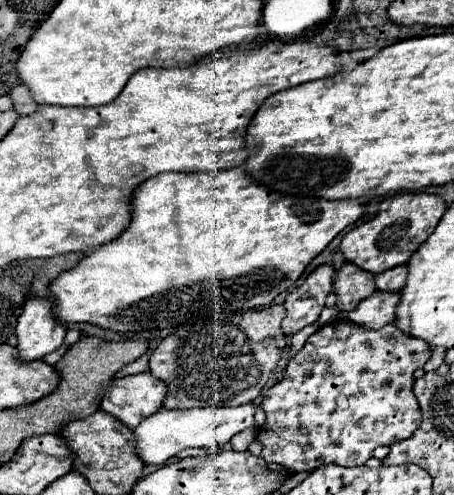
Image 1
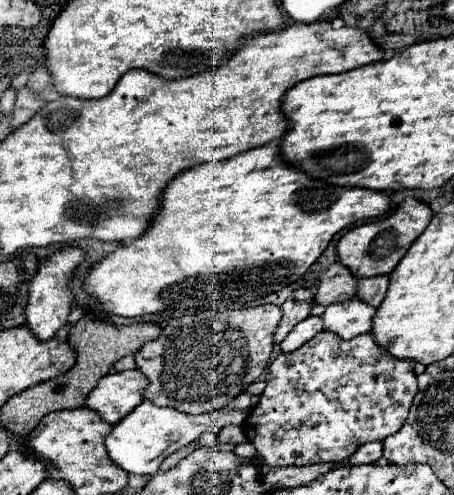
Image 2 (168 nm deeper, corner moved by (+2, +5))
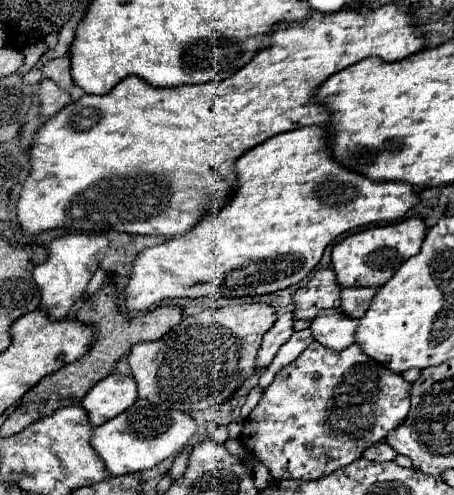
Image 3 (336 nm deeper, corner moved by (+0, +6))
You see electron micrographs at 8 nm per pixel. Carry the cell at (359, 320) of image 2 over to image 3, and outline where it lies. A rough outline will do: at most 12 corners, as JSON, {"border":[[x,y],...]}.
{"border":[[326,309],[312,319],[312,337],[332,351],[354,343],[358,319]]}

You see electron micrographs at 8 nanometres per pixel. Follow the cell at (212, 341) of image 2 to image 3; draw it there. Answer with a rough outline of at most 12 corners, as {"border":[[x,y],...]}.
{"border":[[268,303],[206,309],[132,347],[138,399],[226,403],[254,373]]}

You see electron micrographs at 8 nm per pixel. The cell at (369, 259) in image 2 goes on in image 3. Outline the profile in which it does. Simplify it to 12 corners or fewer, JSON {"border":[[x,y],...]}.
{"border":[[420,217],[332,247],[338,287],[382,287],[418,253]]}

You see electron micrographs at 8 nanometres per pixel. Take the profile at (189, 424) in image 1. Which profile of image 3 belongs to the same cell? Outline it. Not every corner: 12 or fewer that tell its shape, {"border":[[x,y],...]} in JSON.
{"border":[[138,399],[94,427],[108,475],[152,469],[196,423]]}

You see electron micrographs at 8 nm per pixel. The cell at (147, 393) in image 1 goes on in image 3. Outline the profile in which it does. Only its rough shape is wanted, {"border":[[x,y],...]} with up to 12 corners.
{"border":[[108,375],[82,399],[98,427],[136,401],[136,381]]}

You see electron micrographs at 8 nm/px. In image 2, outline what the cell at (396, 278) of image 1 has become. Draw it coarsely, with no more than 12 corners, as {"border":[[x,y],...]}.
{"border":[[388,276],[358,280],[358,298],[380,306]]}

